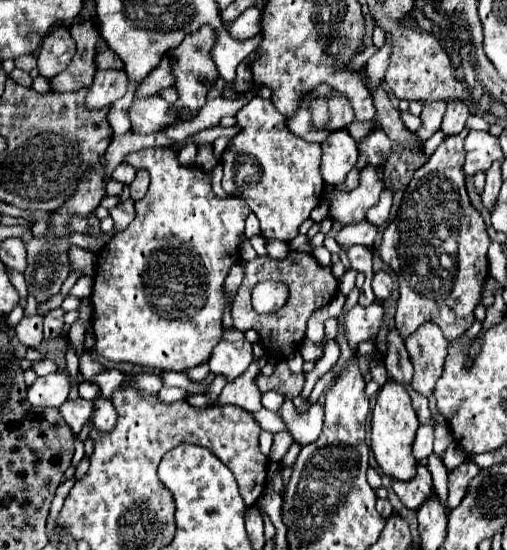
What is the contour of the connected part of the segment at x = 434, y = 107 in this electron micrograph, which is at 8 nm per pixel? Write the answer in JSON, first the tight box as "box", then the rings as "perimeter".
{"box":[416,101,446,143],"perimeter":[[[442,101],[438,103],[424,103],[424,113],[420,115],[422,125],[416,131],[416,139],[418,143],[424,143],[426,139],[430,139],[436,131],[438,131],[438,121],[442,121],[442,113],[446,111],[446,105],[442,105]]]}

